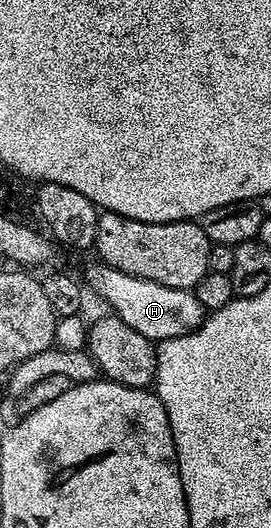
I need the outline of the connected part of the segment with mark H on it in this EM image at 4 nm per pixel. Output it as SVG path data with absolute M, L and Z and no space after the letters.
M93 259L93 262L86 267L83 281L88 292L90 289L95 296L102 297L113 308L110 310L116 316L121 317L123 323L127 323L127 327L139 331L139 335L143 335L154 343L195 332L207 316L207 311L203 307L203 303L199 303L196 292L175 287L163 287L163 283L127 275L100 259Z

